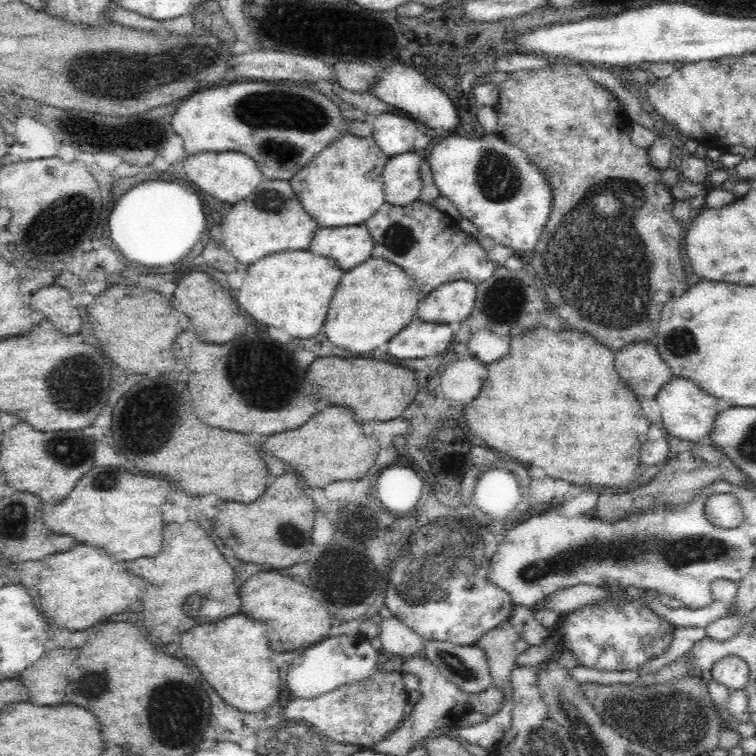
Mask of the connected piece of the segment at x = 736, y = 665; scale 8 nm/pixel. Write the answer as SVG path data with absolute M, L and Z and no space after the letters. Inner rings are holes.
M726 655L713 664L707 675L714 677L731 692L745 688L750 669L742 657Z

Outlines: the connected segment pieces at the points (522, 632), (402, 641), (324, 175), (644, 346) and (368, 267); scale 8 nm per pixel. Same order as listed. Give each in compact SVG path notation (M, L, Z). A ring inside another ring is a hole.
M514 605L509 616L519 638L525 640L528 646L540 646L551 636L551 629L540 625L534 616L532 609L522 605Z
M392 616L380 622L380 632L376 636L376 642L383 654L387 656L396 654L406 658L424 656L428 640L422 640L412 628Z
M346 132L330 142L330 146L322 148L288 182L302 203L303 210L320 227L364 224L385 203L382 173L388 158L373 137L360 137Z
M653 341L628 344L616 352L614 366L640 399L654 398L674 377Z
M370 257L362 264L350 268L340 278L340 284L334 292L332 302L330 302L330 310L328 310L328 316L326 316L326 322L324 322L324 332L326 332L328 340L332 344L336 344L338 348L346 348L354 354L370 352L370 350L378 348L380 344L388 342L392 336L396 336L400 330L412 322L412 316L417 314L418 304L422 297L422 293L415 286L415 279L404 269L388 259Z

